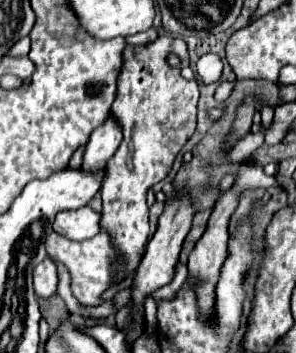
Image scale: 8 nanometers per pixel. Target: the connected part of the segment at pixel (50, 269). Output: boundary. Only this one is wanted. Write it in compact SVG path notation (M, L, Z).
M46 258L34 268L34 290L40 298L50 298L52 294L56 294L56 288L58 288L58 272L54 262Z

